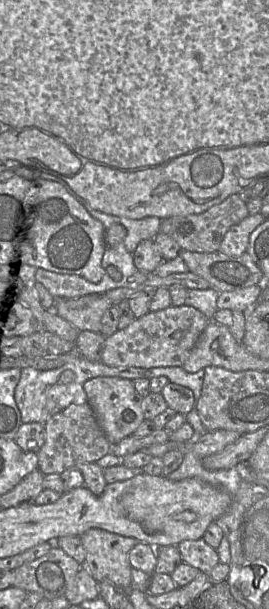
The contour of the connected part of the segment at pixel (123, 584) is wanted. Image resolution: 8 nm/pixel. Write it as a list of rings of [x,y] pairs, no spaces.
[[[98,528],[89,529],[80,538],[86,550],[82,567],[86,568],[97,582],[109,581],[125,590],[132,587],[129,553],[141,542]]]

